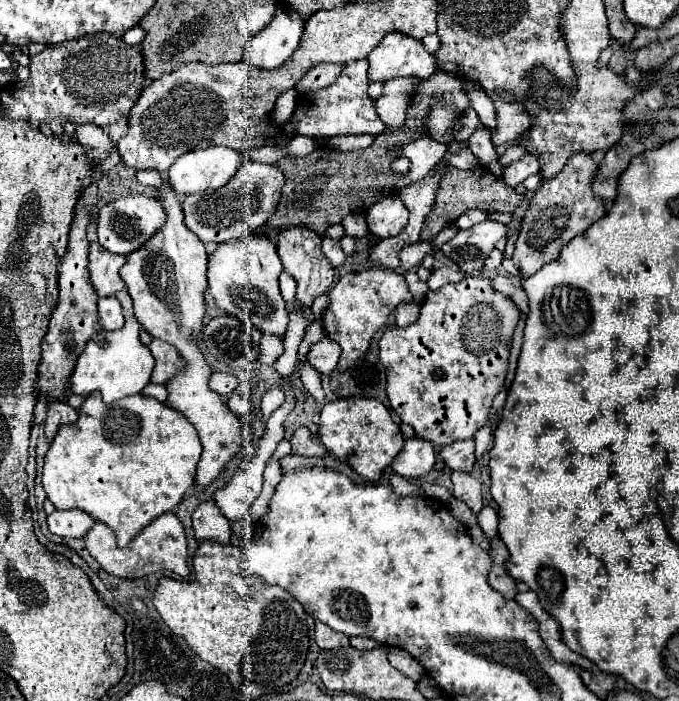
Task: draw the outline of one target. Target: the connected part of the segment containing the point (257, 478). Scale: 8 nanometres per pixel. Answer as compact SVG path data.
M287 391L285 403L283 403L277 411L273 411L273 413L271 413L271 417L269 417L269 421L267 421L267 429L265 429L263 437L261 437L261 439L257 439L255 455L251 455L245 463L241 463L241 465L237 467L237 471L235 471L235 473L233 473L233 477L231 477L231 481L229 481L223 489L215 491L215 503L217 503L217 507L221 509L221 513L223 513L227 519L239 519L239 517L243 517L243 515L249 511L249 507L253 505L253 501L259 497L261 487L263 487L263 471L265 471L267 463L271 461L271 457L273 457L273 453L275 453L275 447L277 447L279 439L283 437L283 419L285 419L285 417L287 417L287 413L293 409L293 403L295 403L295 401L293 401L291 393Z

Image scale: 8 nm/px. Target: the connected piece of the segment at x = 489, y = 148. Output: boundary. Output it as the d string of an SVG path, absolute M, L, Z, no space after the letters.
M479 127L475 129L475 133L469 137L469 147L471 151L479 157L479 161L483 165L487 165L493 159L499 159L497 155L493 155L493 143L489 137L489 129L487 127Z

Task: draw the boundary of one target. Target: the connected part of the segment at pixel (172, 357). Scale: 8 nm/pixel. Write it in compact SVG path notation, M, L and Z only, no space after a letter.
M153 339L149 345L153 357L155 357L155 369L153 369L153 383L163 383L167 385L177 373L181 373L185 369L185 359L181 357L181 353L177 353L177 349L161 339Z

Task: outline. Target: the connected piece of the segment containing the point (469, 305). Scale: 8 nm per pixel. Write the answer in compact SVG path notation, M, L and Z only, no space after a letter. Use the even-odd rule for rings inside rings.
M465 277L439 291L429 291L421 303L421 315L413 325L407 329L389 325L379 339L379 359L387 371L387 397L399 419L411 425L419 437L441 447L459 439L473 439L473 435L489 423L493 399L505 383L509 347L517 321L517 305L507 295L495 291L489 279ZM435 371L443 375L435 377Z

